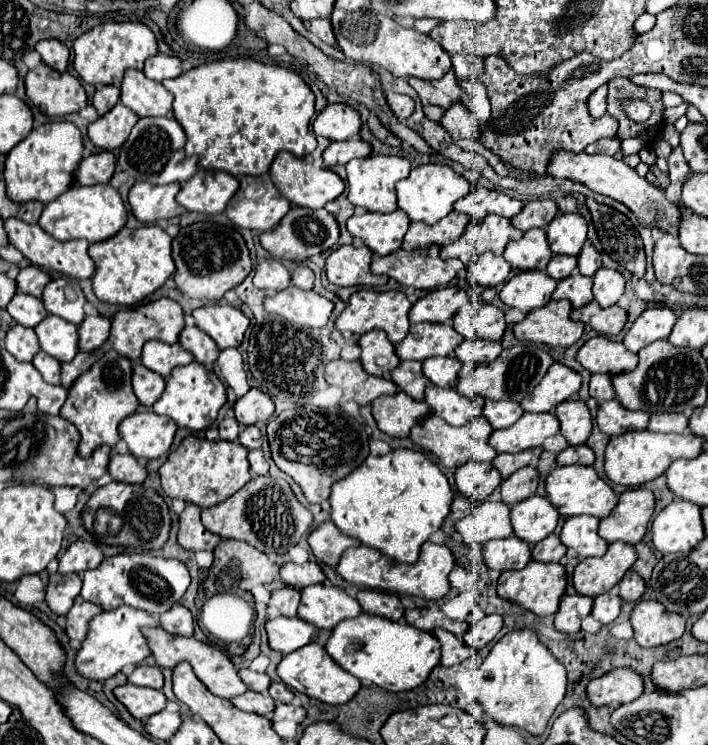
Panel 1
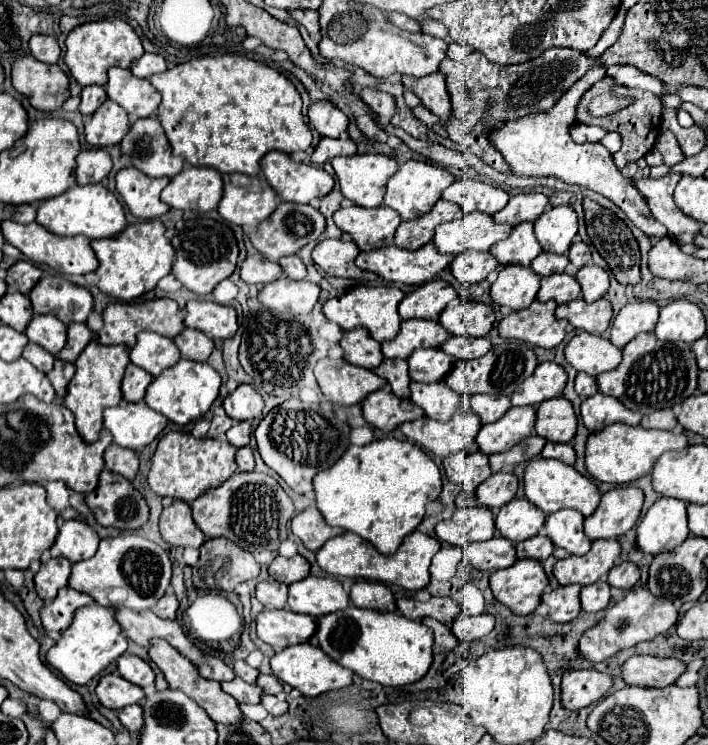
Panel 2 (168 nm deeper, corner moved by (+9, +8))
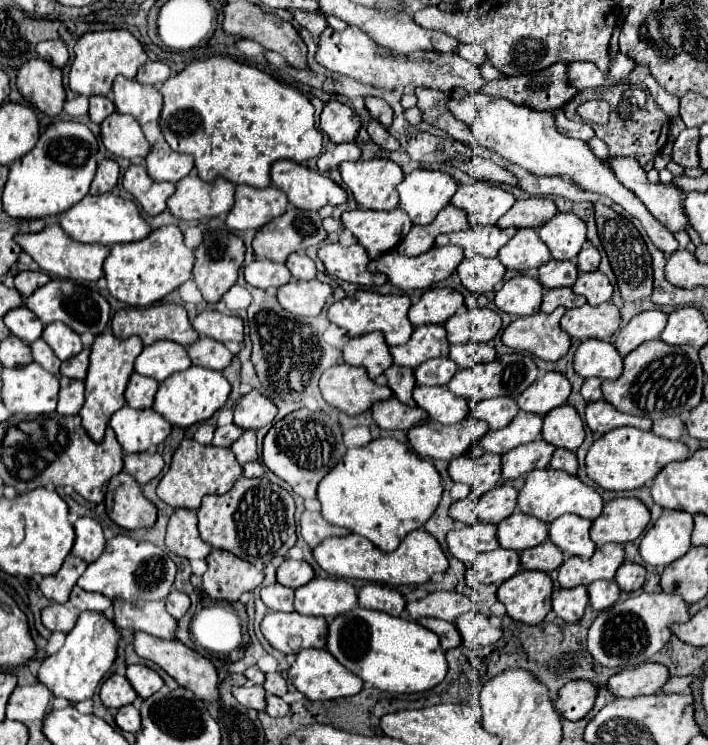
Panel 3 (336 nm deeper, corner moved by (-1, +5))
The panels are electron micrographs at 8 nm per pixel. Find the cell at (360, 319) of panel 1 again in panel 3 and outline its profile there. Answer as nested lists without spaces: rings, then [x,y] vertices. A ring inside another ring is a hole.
[[[360,289],[352,297],[344,297],[342,301],[332,303],[328,307],[328,319],[338,327],[346,329],[348,337],[358,337],[370,331],[382,331],[386,343],[392,347],[392,345],[404,345],[414,331],[406,315],[408,307],[410,307],[410,299],[406,295],[380,295]]]

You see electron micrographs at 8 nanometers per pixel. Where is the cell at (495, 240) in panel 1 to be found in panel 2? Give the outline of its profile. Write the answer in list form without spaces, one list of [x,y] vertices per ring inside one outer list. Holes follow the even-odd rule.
[[[472,212],[434,228],[432,242],[442,254],[460,254],[464,250],[488,252],[492,244],[506,238],[512,226],[496,224],[488,214]]]

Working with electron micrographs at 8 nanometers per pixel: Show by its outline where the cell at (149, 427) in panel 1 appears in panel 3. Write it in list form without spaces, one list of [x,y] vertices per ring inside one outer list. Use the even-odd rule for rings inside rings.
[[[128,405],[112,415],[110,427],[128,453],[154,451],[172,431],[172,425],[154,409],[132,409]]]

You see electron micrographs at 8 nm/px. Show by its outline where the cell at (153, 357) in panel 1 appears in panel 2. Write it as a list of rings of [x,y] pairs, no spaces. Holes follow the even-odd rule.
[[[140,332],[138,342],[130,352],[130,362],[150,372],[154,378],[162,374],[162,370],[174,366],[180,360],[180,352],[176,344],[154,332]]]

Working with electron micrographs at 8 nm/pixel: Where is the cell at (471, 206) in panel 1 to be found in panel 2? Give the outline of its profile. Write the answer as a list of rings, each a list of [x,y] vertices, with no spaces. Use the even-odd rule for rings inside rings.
[[[456,180],[442,192],[442,200],[458,204],[464,214],[478,210],[492,216],[506,206],[508,198],[510,196],[506,190],[480,180]]]

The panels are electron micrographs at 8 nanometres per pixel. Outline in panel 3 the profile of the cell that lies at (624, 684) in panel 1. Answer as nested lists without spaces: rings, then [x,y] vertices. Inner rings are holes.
[[[586,679],[566,683],[558,693],[556,711],[570,721],[578,721],[588,715],[598,697],[598,687]]]

